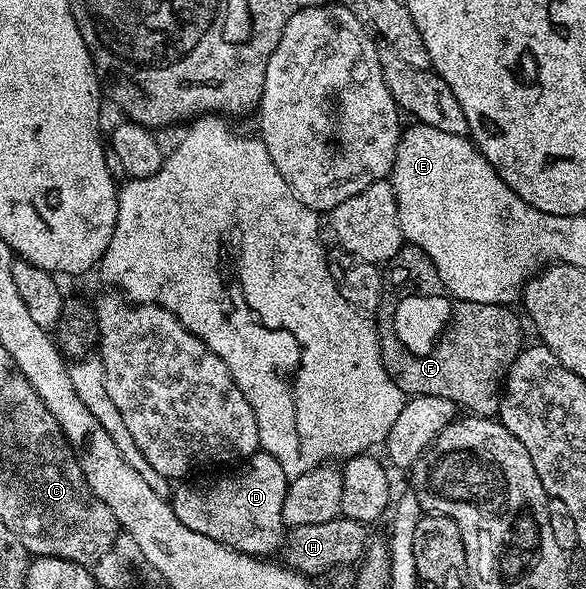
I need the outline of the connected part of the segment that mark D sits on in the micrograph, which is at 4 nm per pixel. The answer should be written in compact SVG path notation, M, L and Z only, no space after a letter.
M259 449L254 455L241 460L237 465L223 470L221 473L210 473L207 479L194 479L182 481L172 491L172 506L176 517L188 525L196 533L204 533L204 537L212 537L212 541L220 541L226 547L234 547L244 555L255 557L270 557L283 546L287 535L287 526L282 516L282 506L286 496L288 478L284 469L280 469L280 461L272 457L268 452Z

